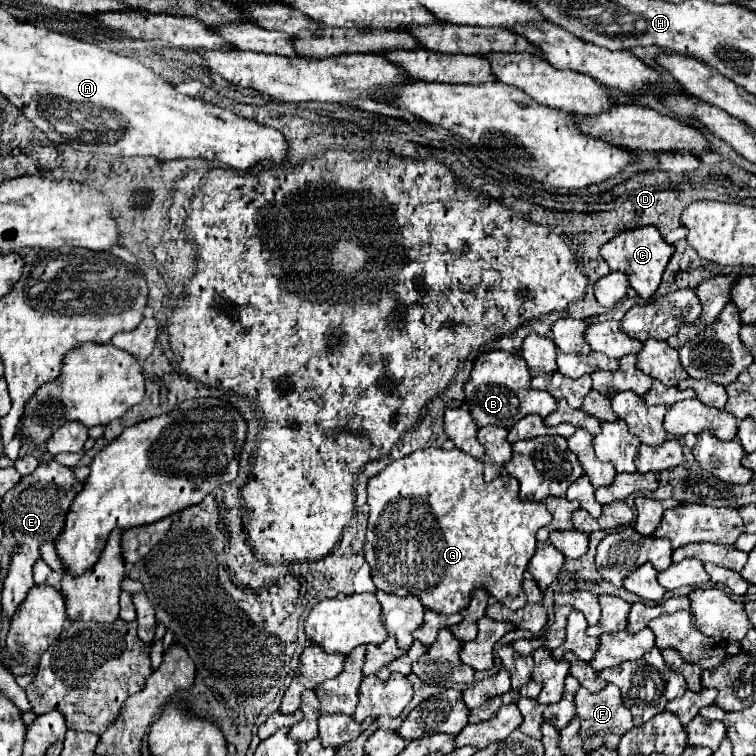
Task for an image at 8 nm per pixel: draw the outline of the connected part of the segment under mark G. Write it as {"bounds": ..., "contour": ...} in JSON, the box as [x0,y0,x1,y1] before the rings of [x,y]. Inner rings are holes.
{"bounds":[364,449,552,615],"contour":[[[418,449],[392,461],[368,481],[368,507],[370,519],[364,557],[372,569],[376,589],[400,597],[414,595],[426,609],[444,615],[466,609],[472,589],[478,587],[484,587],[496,601],[512,611],[524,607],[524,571],[536,553],[536,533],[550,523],[552,513],[542,501],[522,501],[514,477],[498,475],[494,481],[486,483],[484,463],[480,459],[472,459],[460,449]]]}

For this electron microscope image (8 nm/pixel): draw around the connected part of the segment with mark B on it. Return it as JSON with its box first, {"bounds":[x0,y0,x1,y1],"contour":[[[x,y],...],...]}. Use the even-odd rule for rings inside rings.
{"bounds":[464,351,556,429],"contour":[[[488,351],[476,359],[474,371],[464,385],[466,403],[470,403],[470,413],[474,421],[484,425],[502,425],[510,429],[516,425],[524,415],[536,413],[540,417],[550,415],[556,409],[556,399],[548,393],[536,391],[530,385],[532,377],[526,367],[526,361],[520,355],[512,355],[508,351]]]}

